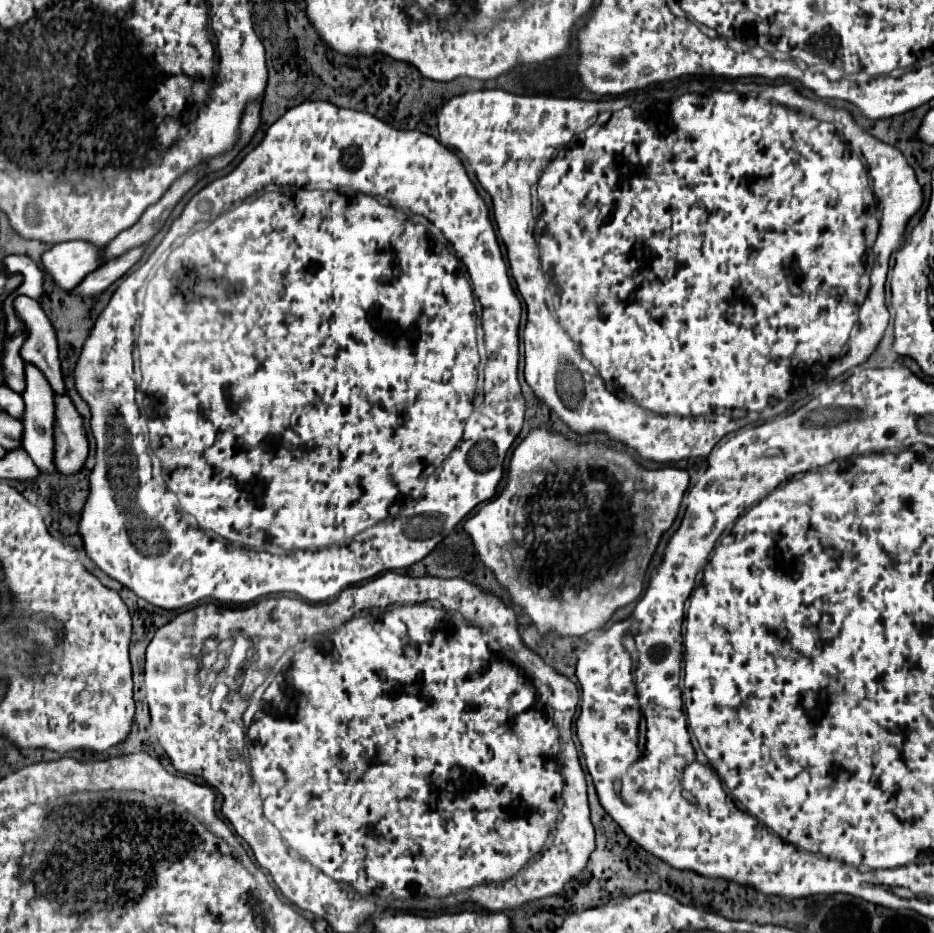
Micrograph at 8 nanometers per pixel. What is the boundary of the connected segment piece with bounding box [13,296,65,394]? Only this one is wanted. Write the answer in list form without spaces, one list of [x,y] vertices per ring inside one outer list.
[[[17,296],[13,308],[25,326],[25,344],[21,346],[21,356],[43,370],[55,392],[65,394],[55,332],[51,328],[51,322],[39,308],[39,302],[29,296]]]

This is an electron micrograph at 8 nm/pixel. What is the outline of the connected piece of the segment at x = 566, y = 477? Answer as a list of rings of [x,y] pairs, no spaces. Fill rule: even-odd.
[[[541,426],[513,450],[503,494],[495,496],[493,502],[469,518],[465,530],[471,534],[473,546],[485,566],[495,572],[503,586],[511,586],[513,602],[531,616],[539,632],[555,630],[563,636],[583,636],[589,630],[601,628],[617,608],[641,596],[642,577],[656,553],[659,536],[673,524],[689,482],[686,469],[667,465],[648,470],[625,452],[615,452],[603,444],[575,444]],[[635,476],[642,491],[645,487],[645,494],[651,497],[645,498],[639,487],[635,488]],[[515,568],[519,568],[517,588],[513,588]]]

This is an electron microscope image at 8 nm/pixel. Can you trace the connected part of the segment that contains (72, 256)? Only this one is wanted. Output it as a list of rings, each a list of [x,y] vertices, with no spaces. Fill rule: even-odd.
[[[79,240],[55,244],[41,254],[41,262],[43,270],[63,290],[75,288],[89,272],[101,266],[99,248],[91,248],[91,244]]]

